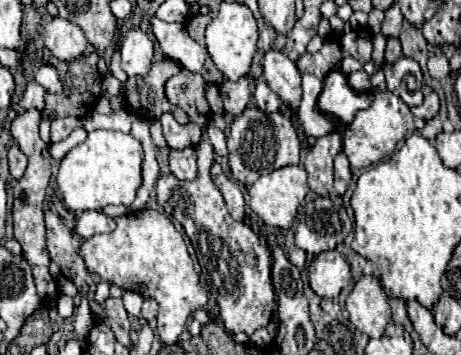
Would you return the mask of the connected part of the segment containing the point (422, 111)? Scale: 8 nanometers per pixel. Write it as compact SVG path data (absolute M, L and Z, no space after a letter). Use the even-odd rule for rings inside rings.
M426 92L426 96L424 96L424 102L420 104L420 106L414 106L412 108L412 114L416 116L416 118L422 118L422 120L430 120L430 118L434 118L436 114L438 114L438 94L436 92Z

